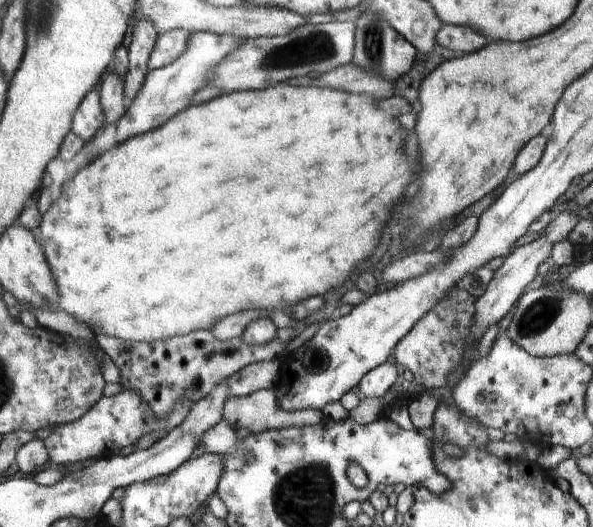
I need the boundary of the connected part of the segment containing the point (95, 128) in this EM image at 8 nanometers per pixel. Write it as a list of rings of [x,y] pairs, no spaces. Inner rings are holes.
[[[99,86],[85,95],[81,105],[77,107],[73,116],[72,131],[83,139],[84,142],[91,141],[93,135],[99,132],[103,125],[103,109],[101,109]]]

